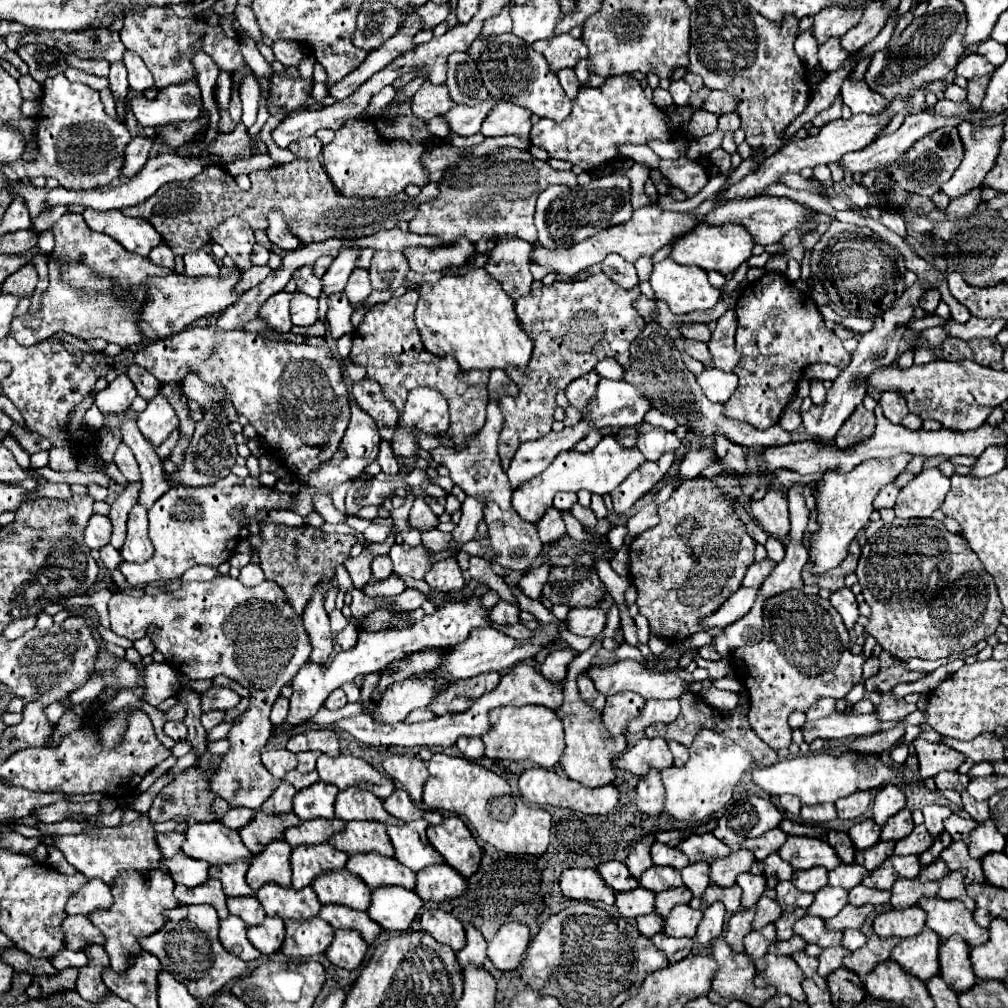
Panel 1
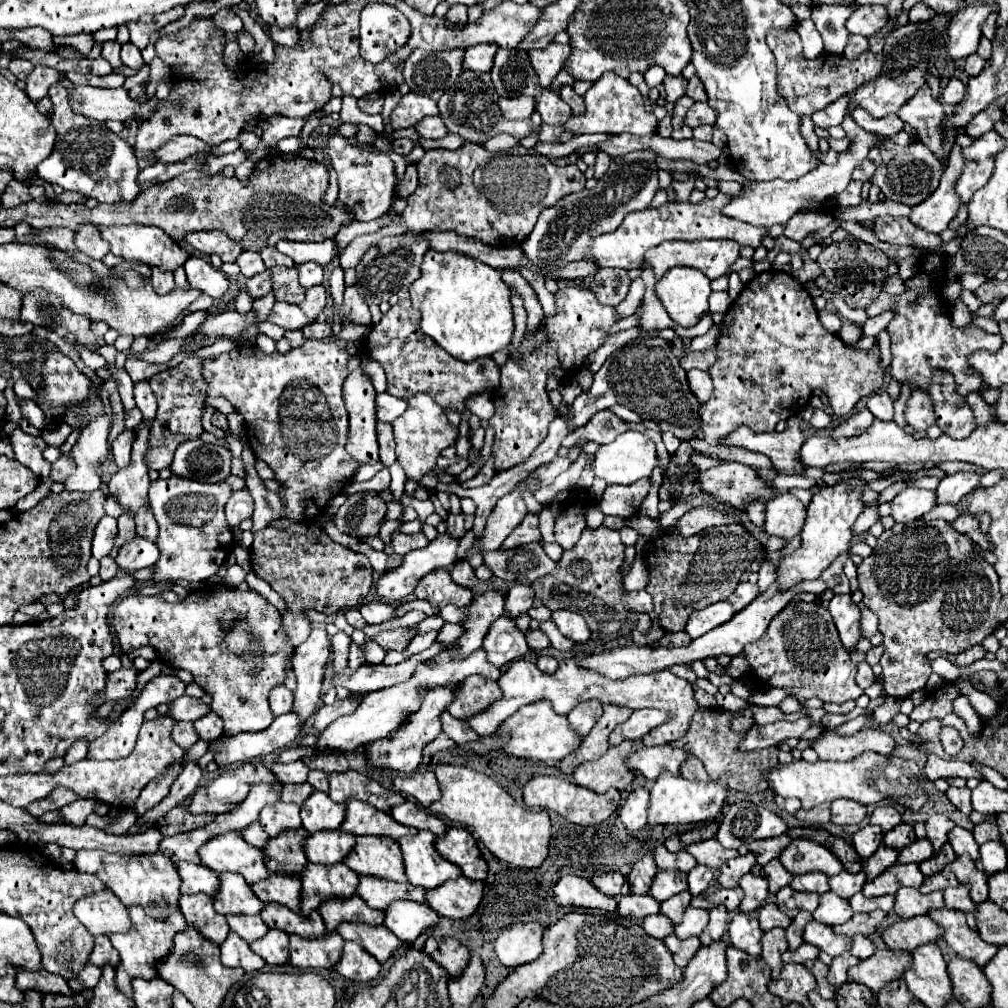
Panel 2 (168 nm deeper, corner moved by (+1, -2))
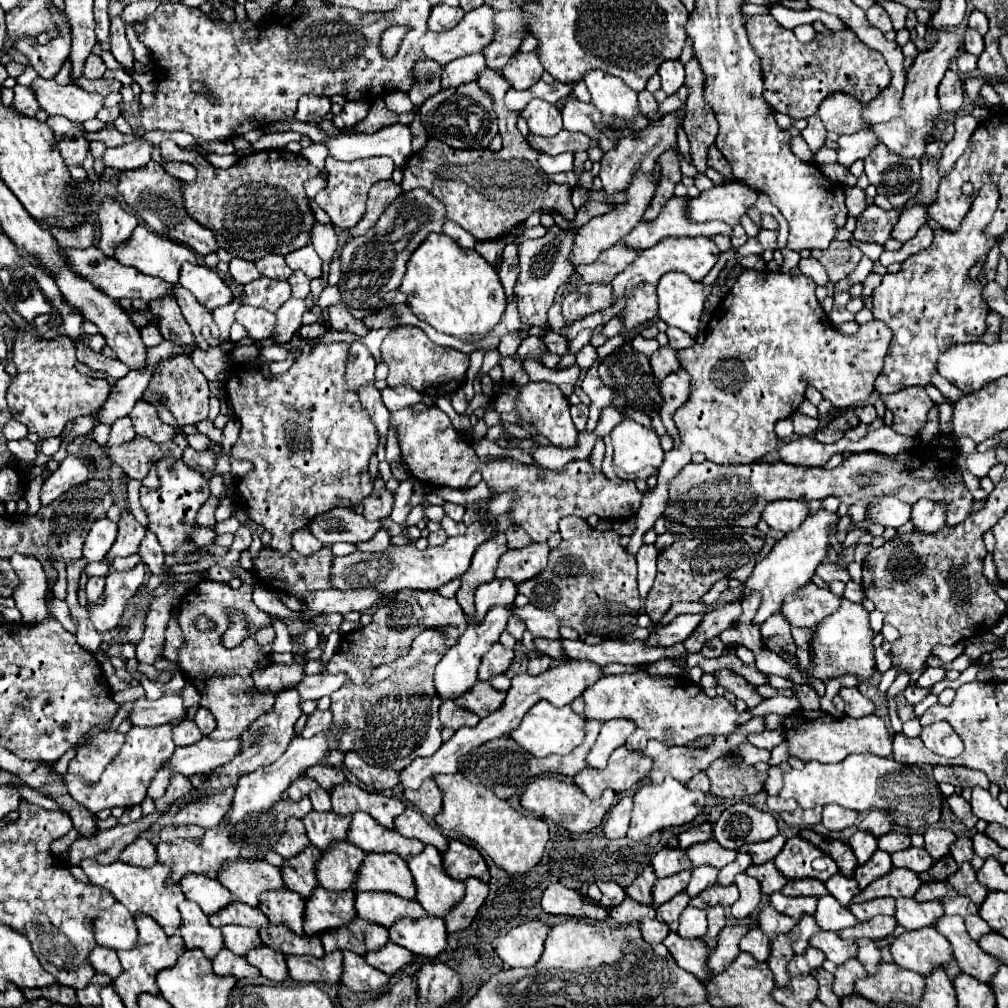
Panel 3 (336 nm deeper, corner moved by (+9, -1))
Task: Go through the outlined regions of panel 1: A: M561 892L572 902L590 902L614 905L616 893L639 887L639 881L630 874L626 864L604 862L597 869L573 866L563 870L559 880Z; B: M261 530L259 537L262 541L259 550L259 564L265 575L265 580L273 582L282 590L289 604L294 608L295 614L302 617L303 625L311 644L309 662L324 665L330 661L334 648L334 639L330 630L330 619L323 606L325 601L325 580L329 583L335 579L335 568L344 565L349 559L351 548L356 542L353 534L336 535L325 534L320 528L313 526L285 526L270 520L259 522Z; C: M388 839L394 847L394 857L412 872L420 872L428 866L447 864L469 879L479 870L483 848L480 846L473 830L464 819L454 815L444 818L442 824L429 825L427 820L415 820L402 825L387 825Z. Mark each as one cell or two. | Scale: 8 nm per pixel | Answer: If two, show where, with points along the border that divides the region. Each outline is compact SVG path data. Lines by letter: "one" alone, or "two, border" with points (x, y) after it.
A: two, border (597, 869), (596, 871), (602, 880), (616, 892)
B: two, border (324, 586), (320, 584), (315, 589), (303, 609), (302, 616)
C: two, border (430, 825), (425, 831), (426, 837), (431, 846), (446, 863)

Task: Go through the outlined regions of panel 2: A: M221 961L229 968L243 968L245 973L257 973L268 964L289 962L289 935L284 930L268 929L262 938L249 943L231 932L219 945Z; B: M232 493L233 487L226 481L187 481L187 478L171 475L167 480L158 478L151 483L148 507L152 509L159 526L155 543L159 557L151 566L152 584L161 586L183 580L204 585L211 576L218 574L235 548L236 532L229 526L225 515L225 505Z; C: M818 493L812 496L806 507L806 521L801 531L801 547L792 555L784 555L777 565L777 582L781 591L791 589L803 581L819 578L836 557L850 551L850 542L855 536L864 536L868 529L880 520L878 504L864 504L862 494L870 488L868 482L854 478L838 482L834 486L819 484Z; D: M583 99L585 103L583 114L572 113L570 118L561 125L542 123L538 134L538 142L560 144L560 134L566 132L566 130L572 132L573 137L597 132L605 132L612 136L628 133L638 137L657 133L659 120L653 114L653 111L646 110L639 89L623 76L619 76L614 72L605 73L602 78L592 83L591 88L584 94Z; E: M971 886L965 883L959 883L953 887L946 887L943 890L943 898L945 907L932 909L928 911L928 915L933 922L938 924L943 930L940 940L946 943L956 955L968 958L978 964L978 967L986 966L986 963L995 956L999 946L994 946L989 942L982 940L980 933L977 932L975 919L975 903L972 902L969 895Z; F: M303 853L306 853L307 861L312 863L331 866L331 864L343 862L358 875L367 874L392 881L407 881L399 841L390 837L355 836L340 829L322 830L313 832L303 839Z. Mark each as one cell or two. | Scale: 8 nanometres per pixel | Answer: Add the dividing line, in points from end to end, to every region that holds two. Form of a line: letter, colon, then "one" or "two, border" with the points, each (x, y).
A: two, border (249, 943), (249, 947), (267, 962)
B: one
C: two, border (864, 504), (852, 526), (852, 531), (855, 535)
D: one
E: two, border (945, 907), (958, 909), (964, 915), (966, 922), (976, 930)
F: two, border (355, 836), (353, 845), (342, 858), (343, 861)

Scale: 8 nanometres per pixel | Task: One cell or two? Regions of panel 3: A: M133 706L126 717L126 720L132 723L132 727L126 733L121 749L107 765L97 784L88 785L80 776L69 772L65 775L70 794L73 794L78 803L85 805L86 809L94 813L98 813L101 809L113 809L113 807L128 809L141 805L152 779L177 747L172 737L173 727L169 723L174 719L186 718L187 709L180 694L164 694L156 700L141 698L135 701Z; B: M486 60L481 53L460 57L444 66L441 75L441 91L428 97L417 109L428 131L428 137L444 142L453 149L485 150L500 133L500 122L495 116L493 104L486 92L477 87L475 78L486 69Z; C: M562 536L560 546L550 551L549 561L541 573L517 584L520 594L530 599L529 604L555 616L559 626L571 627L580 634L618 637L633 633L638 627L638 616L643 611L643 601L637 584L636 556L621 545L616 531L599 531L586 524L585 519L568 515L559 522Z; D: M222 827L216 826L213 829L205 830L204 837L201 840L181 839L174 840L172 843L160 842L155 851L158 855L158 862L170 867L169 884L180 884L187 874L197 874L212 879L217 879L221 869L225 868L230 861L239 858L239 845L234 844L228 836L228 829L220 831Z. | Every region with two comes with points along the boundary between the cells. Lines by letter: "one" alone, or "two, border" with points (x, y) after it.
A: two, border (168, 723), (165, 722), (155, 726), (132, 726)
B: two, border (474, 81), (470, 80), (456, 87), (441, 89)
C: one
D: one

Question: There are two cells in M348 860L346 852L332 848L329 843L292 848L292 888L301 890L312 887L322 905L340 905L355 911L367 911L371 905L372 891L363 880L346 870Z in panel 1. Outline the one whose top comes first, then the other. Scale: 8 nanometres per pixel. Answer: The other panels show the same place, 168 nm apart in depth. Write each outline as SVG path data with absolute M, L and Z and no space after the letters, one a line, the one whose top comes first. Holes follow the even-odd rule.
M329 843L292 848L292 888L301 890L312 887L312 881L323 875L323 872L346 869L348 860L346 852L332 848Z
M346 869L323 872L312 881L312 889L322 905L340 905L355 911L367 911L371 905L371 889Z

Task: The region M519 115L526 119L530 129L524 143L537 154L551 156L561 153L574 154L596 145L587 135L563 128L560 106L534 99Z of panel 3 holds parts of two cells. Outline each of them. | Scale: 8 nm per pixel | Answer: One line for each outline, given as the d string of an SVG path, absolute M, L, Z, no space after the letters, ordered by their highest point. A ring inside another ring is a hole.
M534 99L531 104L519 114L526 119L530 133L542 137L554 137L562 131L563 118L561 108L557 105L549 104L547 101Z
M562 128L562 131L554 137L542 137L529 133L524 138L524 143L527 144L533 152L546 155L560 155L561 153L574 154L577 151L586 151L589 147L594 147L596 144L589 140L587 135L579 132L568 131Z

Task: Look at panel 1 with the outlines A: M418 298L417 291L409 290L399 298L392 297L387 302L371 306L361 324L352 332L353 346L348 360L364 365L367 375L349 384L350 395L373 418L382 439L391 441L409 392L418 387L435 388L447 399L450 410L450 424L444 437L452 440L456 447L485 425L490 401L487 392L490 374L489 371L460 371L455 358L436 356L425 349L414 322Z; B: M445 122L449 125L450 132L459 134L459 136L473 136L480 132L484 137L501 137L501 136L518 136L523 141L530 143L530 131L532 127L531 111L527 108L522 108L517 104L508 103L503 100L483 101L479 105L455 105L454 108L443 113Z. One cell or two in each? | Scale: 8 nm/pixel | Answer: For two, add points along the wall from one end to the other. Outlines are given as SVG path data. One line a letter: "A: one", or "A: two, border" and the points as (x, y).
A: two, border (366, 377), (370, 377), (378, 384), (383, 394), (399, 411)
B: two, border (497, 100), (495, 105), (482, 119), (480, 131)

